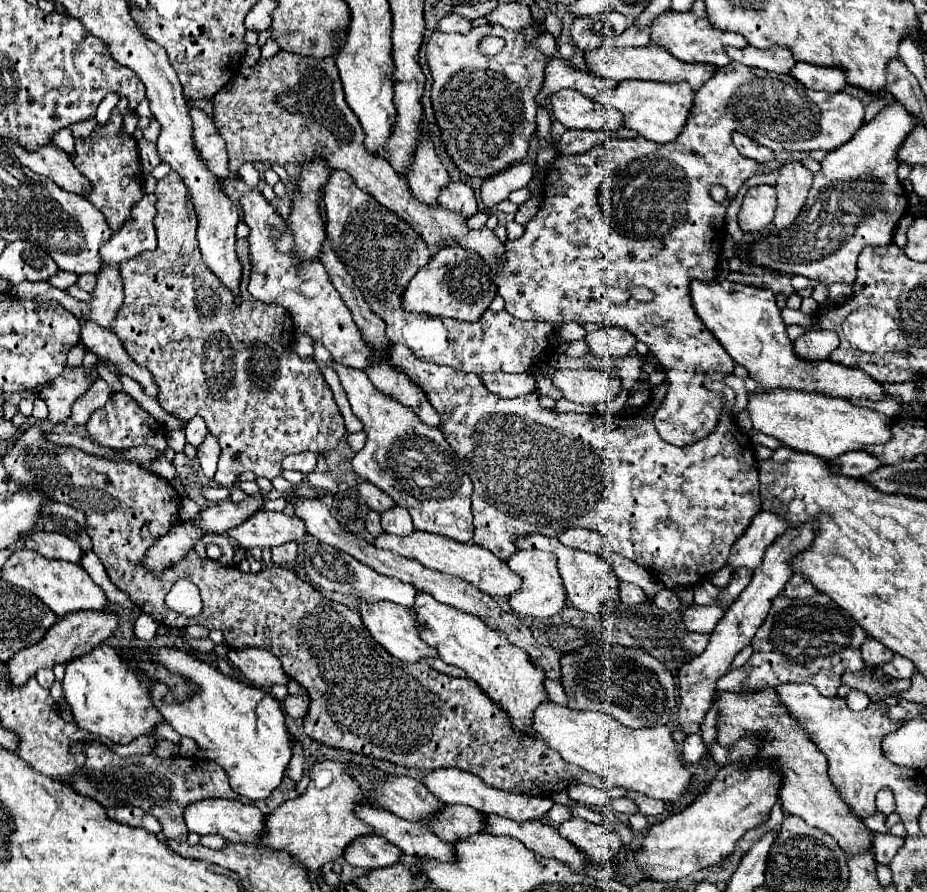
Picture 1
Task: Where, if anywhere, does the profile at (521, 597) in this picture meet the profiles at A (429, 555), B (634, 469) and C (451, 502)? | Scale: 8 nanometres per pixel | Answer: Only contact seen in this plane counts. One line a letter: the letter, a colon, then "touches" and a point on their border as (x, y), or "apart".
A: touches (514, 574)
B: touches (510, 555)
C: apart

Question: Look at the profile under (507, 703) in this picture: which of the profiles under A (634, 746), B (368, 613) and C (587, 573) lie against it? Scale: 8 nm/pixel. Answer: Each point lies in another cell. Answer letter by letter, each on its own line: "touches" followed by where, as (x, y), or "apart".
A: touches (533, 712)
B: touches (418, 633)
C: apart

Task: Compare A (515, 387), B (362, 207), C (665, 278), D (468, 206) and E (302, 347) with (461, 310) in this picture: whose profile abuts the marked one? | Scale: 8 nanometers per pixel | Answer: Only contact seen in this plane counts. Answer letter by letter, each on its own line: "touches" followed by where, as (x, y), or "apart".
A: apart
B: touches (428, 313)
C: touches (494, 282)
D: apart
E: apart

